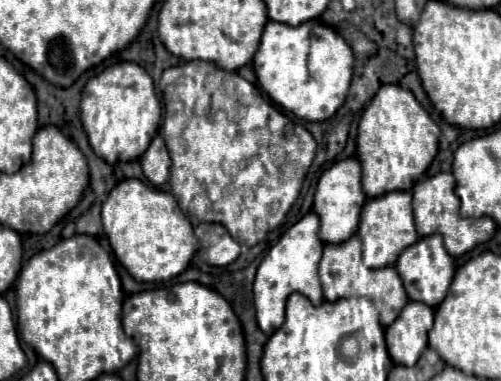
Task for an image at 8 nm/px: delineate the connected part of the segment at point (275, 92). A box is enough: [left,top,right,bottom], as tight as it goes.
[252,20,354,122]

